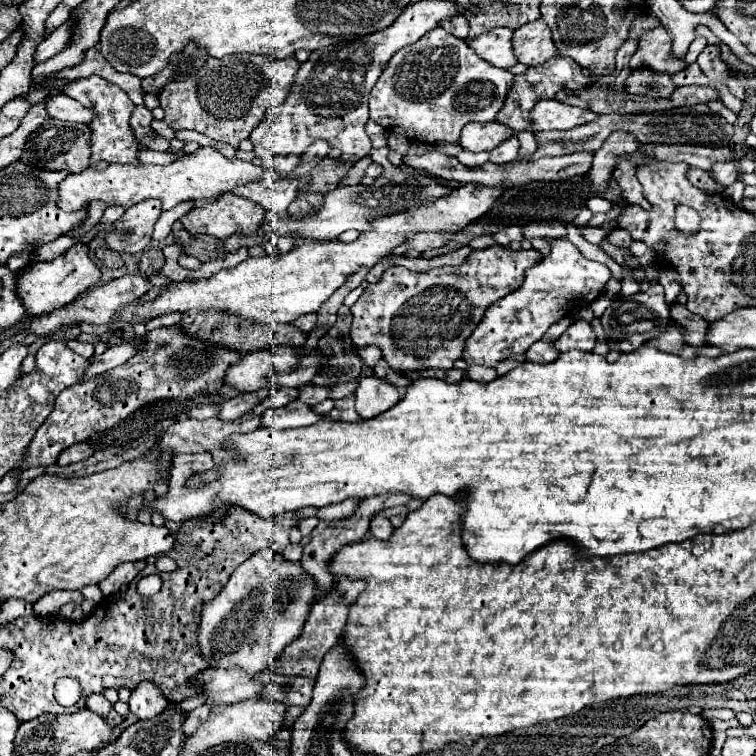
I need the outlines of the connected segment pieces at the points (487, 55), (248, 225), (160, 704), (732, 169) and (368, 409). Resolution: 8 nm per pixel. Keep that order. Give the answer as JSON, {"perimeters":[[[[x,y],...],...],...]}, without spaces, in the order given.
{"perimeters":[[[[493,28],[485,34],[479,34],[477,38],[471,40],[467,38],[465,42],[485,62],[489,62],[495,68],[507,70],[513,64],[517,64],[517,58],[513,56],[513,48],[511,48],[511,34],[513,30],[509,28]]],[[[223,194],[219,200],[193,208],[179,222],[189,234],[209,234],[227,238],[235,232],[253,234],[265,220],[265,208],[233,194]]],[[[141,682],[129,698],[129,710],[139,720],[155,718],[157,714],[161,714],[161,710],[165,710],[165,706],[169,706],[169,702],[153,682]]],[[[717,162],[713,166],[715,180],[723,186],[731,186],[737,180],[737,166],[733,162]]],[[[365,376],[359,380],[355,390],[355,410],[363,420],[389,410],[395,402],[399,402],[397,386],[377,376]]]]}

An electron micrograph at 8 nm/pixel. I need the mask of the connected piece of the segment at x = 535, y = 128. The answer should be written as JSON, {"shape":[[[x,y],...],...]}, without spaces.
{"shape":[[[539,100],[531,110],[531,132],[547,132],[547,130],[569,130],[579,124],[587,124],[595,120],[597,114],[591,110],[575,108],[561,104],[557,100]]]}

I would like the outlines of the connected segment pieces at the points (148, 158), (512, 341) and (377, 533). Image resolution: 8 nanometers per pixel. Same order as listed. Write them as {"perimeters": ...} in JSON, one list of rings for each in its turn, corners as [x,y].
{"perimeters":[[[[140,150],[138,159],[143,164],[161,164],[163,166],[163,164],[169,164],[169,162],[177,160],[177,154],[170,151]]],[[[551,240],[549,246],[549,254],[525,270],[525,282],[513,294],[501,298],[501,302],[489,306],[481,324],[465,342],[465,362],[497,368],[495,364],[507,360],[511,354],[525,354],[571,308],[591,304],[601,294],[601,288],[609,280],[609,268],[605,264],[585,258],[569,240]]],[[[377,514],[377,516],[373,516],[373,520],[371,520],[369,532],[371,532],[375,538],[387,540],[387,538],[391,536],[391,532],[393,532],[393,526],[391,526],[389,518],[385,518],[383,514]]]]}

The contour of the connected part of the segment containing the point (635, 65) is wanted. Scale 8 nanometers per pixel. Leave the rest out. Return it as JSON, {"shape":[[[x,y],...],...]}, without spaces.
{"shape":[[[665,28],[647,30],[637,38],[637,52],[629,60],[631,70],[649,68],[653,72],[675,74],[683,70],[687,64],[671,56],[671,38]]]}

